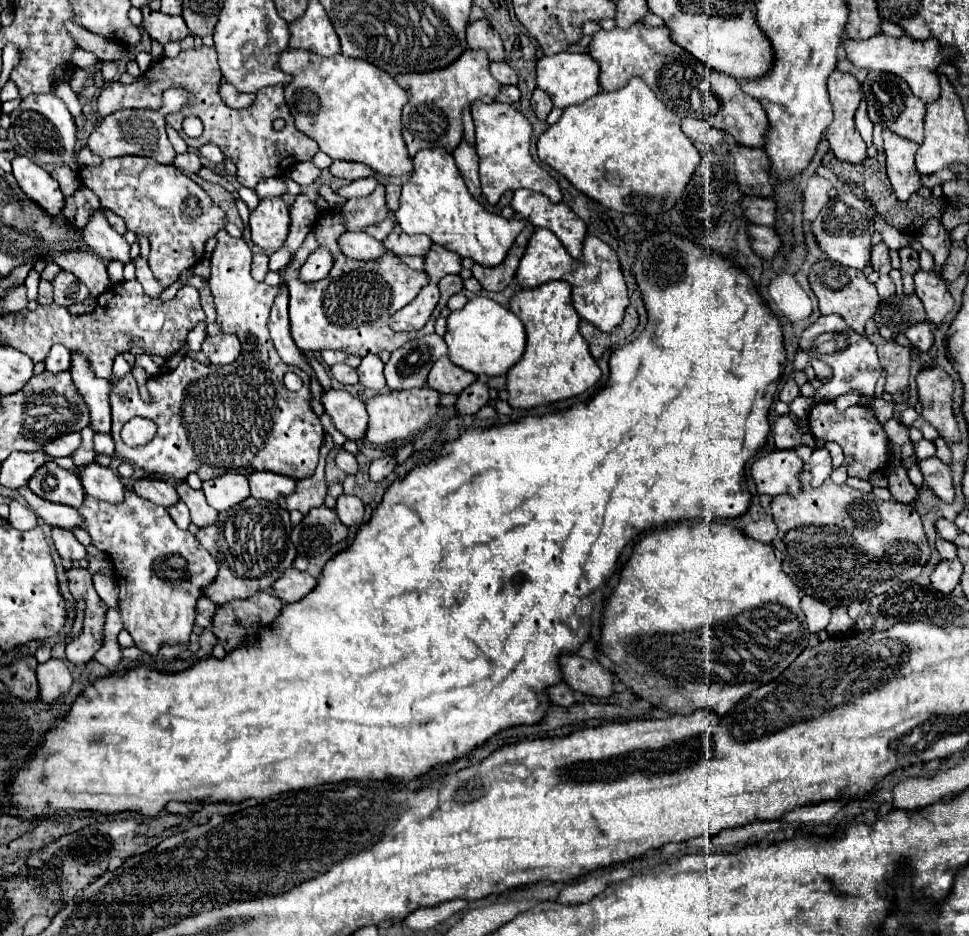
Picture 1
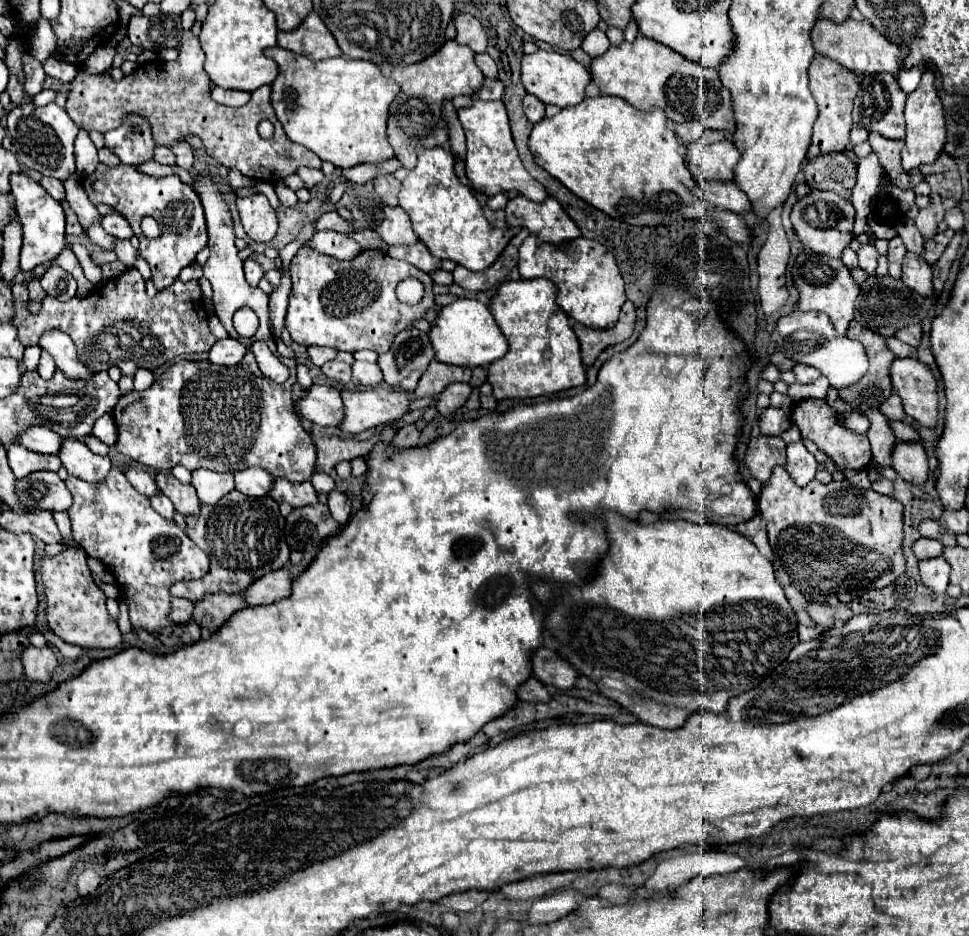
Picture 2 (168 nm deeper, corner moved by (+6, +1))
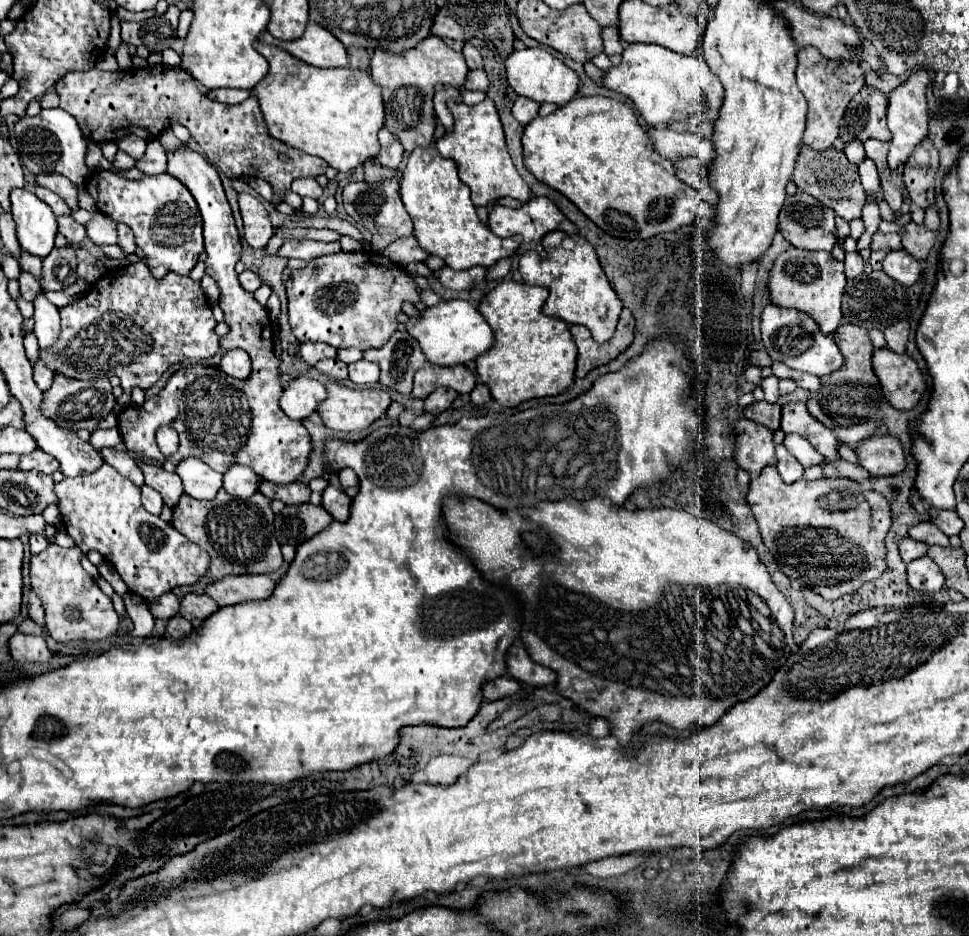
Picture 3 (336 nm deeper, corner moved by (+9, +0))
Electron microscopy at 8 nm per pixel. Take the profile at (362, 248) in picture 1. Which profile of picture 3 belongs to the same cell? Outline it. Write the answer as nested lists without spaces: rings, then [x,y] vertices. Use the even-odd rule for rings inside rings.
[[[288,240],[282,244],[282,248],[278,250],[280,256],[286,258],[300,258],[300,260],[312,260],[312,258],[320,258],[326,254],[336,254],[342,252],[340,242],[318,242],[318,240]]]

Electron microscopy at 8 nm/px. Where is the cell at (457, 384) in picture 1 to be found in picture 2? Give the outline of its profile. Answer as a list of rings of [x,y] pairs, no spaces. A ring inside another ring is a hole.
[[[433,359],[427,367],[427,371],[421,375],[419,385],[415,389],[415,397],[437,397],[449,383],[453,381],[469,381],[471,369],[469,367],[453,367],[445,365],[437,359]]]

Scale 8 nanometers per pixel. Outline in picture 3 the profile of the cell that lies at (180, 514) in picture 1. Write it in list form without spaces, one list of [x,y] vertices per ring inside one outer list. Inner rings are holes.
[[[142,486],[142,504],[144,504],[144,508],[146,508],[150,514],[160,516],[162,506],[164,506],[164,500],[162,500],[160,492],[156,492],[154,488]]]

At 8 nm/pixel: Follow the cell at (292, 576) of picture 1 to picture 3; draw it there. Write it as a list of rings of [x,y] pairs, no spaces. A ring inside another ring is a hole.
[[[268,574],[260,576],[228,576],[206,588],[206,594],[212,596],[220,606],[240,604],[248,600],[266,600],[272,596],[276,582]]]

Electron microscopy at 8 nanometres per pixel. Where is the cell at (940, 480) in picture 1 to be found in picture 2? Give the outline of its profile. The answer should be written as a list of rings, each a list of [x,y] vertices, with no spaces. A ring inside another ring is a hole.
[[[899,441],[891,451],[891,467],[897,471],[899,477],[911,483],[925,483],[927,479],[927,455],[923,445],[917,441]]]

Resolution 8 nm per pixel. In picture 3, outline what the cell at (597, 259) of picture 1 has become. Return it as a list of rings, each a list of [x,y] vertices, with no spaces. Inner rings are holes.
[[[550,232],[544,236],[542,246],[546,258],[540,258],[534,250],[520,256],[520,274],[524,282],[548,288],[550,296],[542,308],[544,314],[556,316],[568,324],[582,324],[592,332],[596,342],[606,342],[616,330],[622,300],[610,286],[594,248],[580,234],[568,236],[564,232]]]

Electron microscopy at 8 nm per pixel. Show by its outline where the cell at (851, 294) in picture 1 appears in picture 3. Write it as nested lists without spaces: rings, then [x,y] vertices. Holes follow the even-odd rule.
[[[790,248],[786,252],[782,252],[772,268],[770,274],[770,300],[772,304],[780,306],[780,308],[796,308],[802,310],[806,314],[810,314],[818,324],[820,330],[826,334],[834,334],[836,328],[840,326],[842,320],[842,296],[844,296],[844,288],[846,288],[846,274],[844,274],[844,264],[834,260],[832,254],[828,252],[808,252],[808,250],[800,250],[800,248]]]

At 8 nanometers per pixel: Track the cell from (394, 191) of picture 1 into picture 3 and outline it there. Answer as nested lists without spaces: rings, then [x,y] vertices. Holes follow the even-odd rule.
[[[366,160],[366,162],[364,162],[364,174],[366,174],[366,182],[370,182],[370,184],[380,184],[380,182],[392,180],[394,170],[384,168],[384,166],[378,166],[374,160]]]

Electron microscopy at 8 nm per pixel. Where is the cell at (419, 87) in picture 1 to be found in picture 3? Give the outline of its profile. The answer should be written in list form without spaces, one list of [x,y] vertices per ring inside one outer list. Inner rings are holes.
[[[428,36],[428,40],[420,44],[420,48],[412,48],[412,52],[406,52],[404,56],[388,56],[388,52],[374,52],[370,68],[372,78],[382,86],[388,130],[396,134],[406,154],[410,154],[418,146],[428,148],[434,140],[436,128],[436,116],[432,106],[434,86],[436,84],[448,84],[454,88],[464,86],[468,76],[464,54],[452,50],[448,44],[444,44],[442,38]]]

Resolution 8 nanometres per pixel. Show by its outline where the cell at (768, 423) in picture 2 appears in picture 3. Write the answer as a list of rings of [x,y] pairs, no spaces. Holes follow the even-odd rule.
[[[754,402],[744,410],[744,416],[756,424],[762,424],[766,428],[778,430],[780,428],[780,418],[782,418],[782,406],[780,404],[770,404],[770,402]]]

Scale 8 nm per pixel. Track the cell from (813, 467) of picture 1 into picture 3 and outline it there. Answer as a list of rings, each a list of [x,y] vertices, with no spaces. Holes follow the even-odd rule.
[[[784,444],[776,446],[776,456],[778,456],[776,468],[778,468],[778,472],[780,472],[780,476],[782,476],[782,480],[786,484],[792,484],[792,482],[796,482],[796,480],[800,480],[804,476],[802,464],[796,460],[796,456],[792,456],[788,452],[788,448]]]

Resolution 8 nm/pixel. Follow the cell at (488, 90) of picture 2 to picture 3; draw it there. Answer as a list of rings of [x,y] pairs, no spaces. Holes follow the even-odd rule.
[[[470,70],[464,88],[466,88],[466,90],[480,90],[480,92],[486,92],[486,90],[490,88],[488,74],[486,74],[484,70]]]

